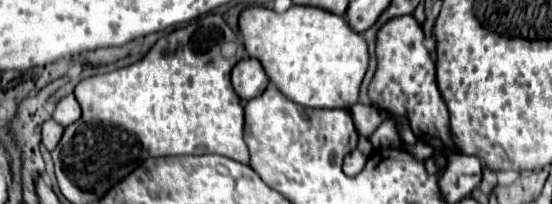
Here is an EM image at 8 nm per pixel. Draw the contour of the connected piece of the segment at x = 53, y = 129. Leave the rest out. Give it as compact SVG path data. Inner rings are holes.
M45 120L43 122L43 138L41 142L45 144L47 150L53 150L57 146L57 142L61 140L61 134L63 134L63 126L59 126L55 120Z

